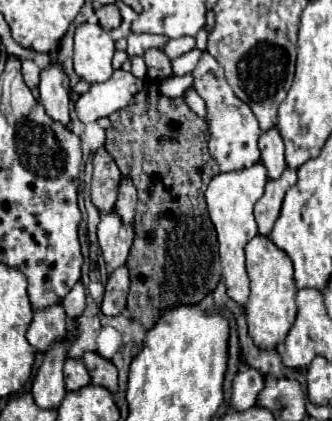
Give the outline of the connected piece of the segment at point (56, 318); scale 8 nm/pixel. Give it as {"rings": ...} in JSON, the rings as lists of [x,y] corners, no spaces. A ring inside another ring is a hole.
{"rings":[[[62,300],[54,306],[48,306],[48,308],[40,308],[40,310],[34,310],[34,320],[28,328],[28,342],[44,352],[52,342],[60,340],[66,336],[66,312],[64,312],[64,306],[62,306]]]}

